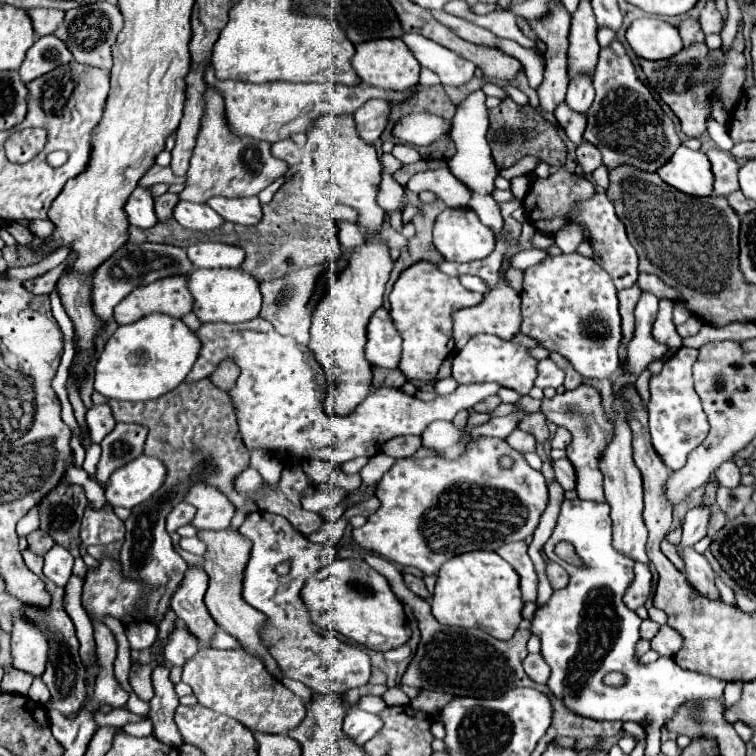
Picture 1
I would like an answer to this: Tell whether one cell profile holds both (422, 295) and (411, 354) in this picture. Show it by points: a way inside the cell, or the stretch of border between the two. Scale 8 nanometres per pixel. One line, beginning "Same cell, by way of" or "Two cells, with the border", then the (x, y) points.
Same cell, by way of (420, 346)

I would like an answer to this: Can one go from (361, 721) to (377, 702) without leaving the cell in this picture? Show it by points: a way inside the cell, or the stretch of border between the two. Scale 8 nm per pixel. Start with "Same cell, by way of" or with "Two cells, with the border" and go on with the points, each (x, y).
Two cells, with the border (347, 711), (352, 711), (356, 709), (368, 711), (369, 714), (378, 714)

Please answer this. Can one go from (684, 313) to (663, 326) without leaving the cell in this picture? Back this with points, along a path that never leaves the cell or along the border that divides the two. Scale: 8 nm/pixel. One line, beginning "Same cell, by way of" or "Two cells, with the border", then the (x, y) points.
Two cells, with the border (675, 301), (674, 314), (672, 314), (672, 316), (674, 316), (674, 326), (677, 327)

